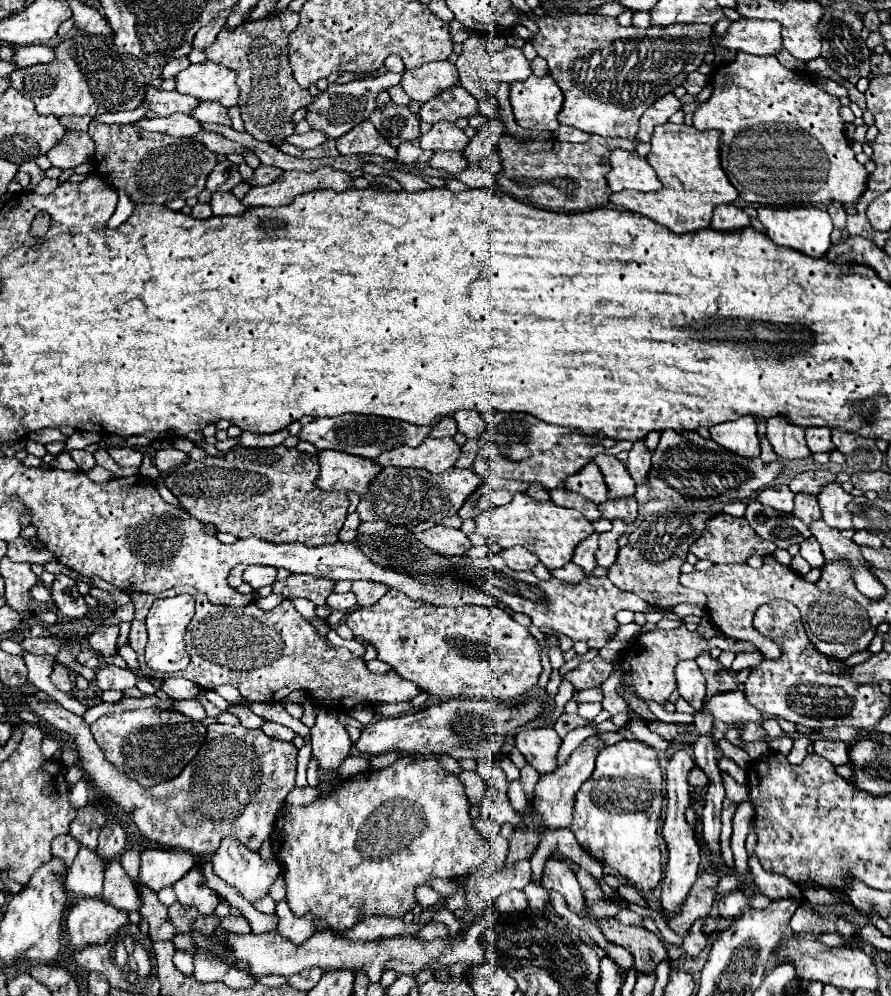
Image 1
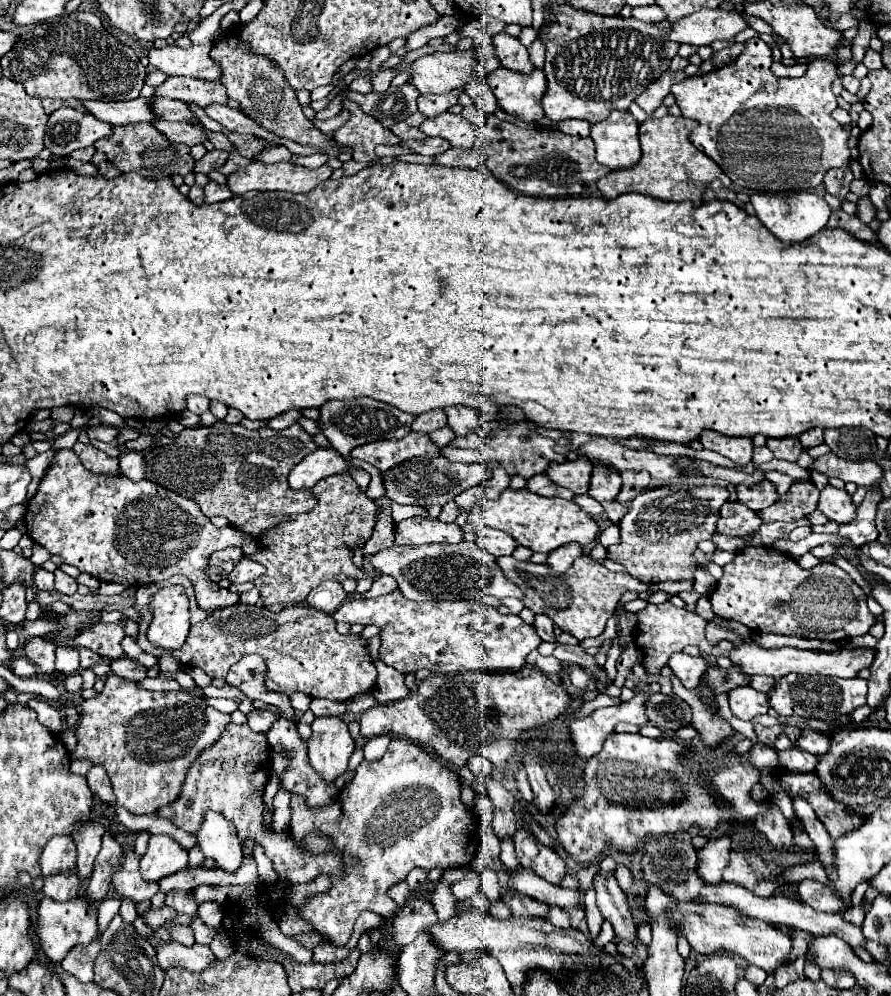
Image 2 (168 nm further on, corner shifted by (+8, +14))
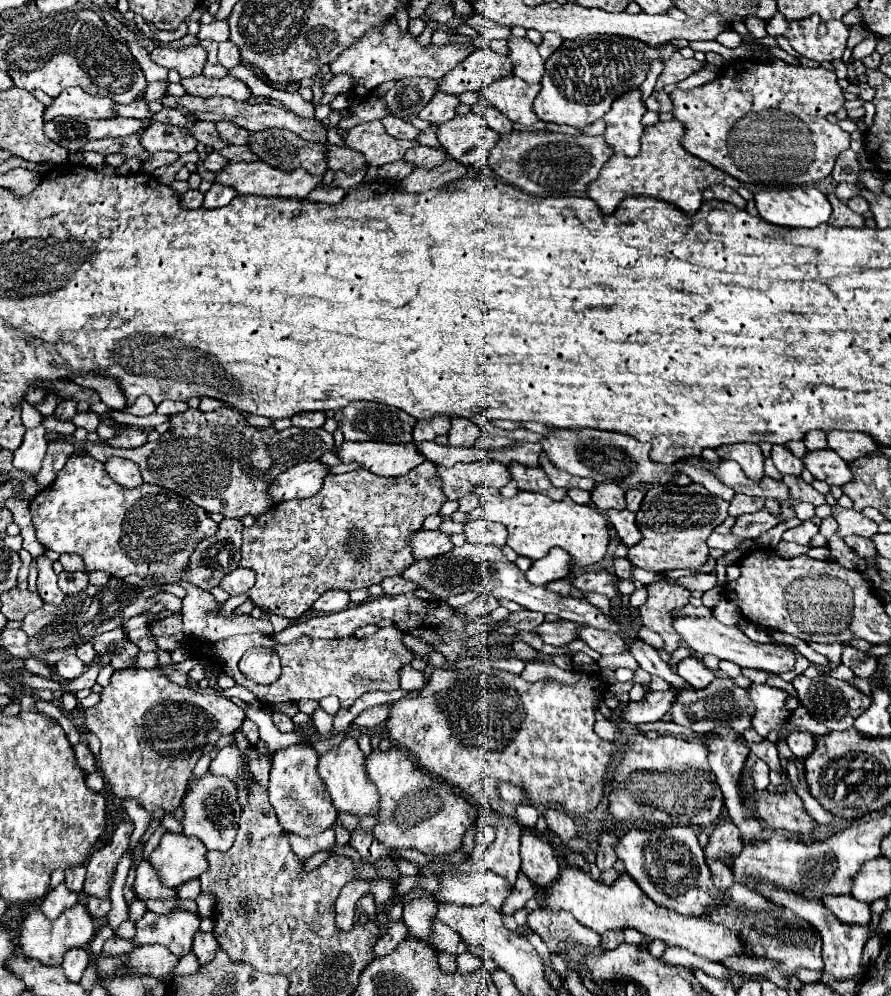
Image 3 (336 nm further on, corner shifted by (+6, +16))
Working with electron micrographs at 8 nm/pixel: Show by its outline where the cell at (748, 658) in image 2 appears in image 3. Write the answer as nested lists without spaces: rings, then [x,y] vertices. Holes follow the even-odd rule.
[[[681,616],[673,620],[675,632],[681,636],[681,640],[695,652],[695,654],[713,654],[719,660],[731,660],[739,664],[741,668],[761,668],[773,674],[789,672],[795,666],[795,656],[791,650],[771,644],[757,644],[749,640],[737,626],[725,626],[717,618],[695,618],[695,616]]]

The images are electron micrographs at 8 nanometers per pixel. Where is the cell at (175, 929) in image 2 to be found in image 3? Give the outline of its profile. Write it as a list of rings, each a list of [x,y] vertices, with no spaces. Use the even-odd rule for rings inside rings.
[[[197,932],[195,934],[193,952],[195,952],[195,956],[197,956],[197,960],[199,960],[201,966],[205,966],[205,964],[209,964],[213,960],[217,948],[219,948],[219,944],[217,944],[217,940],[215,940],[213,934],[207,934],[207,932]]]

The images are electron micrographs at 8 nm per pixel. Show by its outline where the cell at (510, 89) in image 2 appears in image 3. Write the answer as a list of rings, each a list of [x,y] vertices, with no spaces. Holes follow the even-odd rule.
[[[507,76],[483,88],[481,102],[487,102],[489,106],[501,110],[501,114],[507,116],[511,122],[531,126],[539,120],[533,112],[533,100],[539,90],[539,84],[527,84],[517,76]]]

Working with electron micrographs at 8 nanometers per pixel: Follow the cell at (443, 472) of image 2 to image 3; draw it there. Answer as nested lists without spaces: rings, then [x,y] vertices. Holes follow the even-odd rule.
[[[491,459],[455,464],[451,468],[437,466],[437,474],[441,476],[443,494],[449,500],[459,500],[465,494],[473,492],[477,486],[491,486],[499,490],[512,478],[507,466]]]

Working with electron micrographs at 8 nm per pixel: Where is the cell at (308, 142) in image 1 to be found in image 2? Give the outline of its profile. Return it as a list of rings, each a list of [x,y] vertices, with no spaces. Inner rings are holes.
[[[341,112],[339,116],[335,116],[335,118],[329,118],[329,120],[317,120],[317,118],[315,118],[313,122],[315,122],[315,128],[317,128],[319,132],[333,134],[333,132],[335,132],[335,130],[337,130],[337,128],[343,124],[343,122],[347,122],[347,118],[349,118],[347,114],[349,114],[349,112]]]

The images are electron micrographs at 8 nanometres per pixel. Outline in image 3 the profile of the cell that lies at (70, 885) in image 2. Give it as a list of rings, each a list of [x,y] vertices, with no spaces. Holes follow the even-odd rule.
[[[59,884],[57,888],[49,890],[41,902],[41,912],[49,918],[49,920],[55,920],[61,916],[61,912],[65,912],[67,908],[75,906],[77,904],[77,894],[75,892],[69,892],[65,888],[65,884]]]

